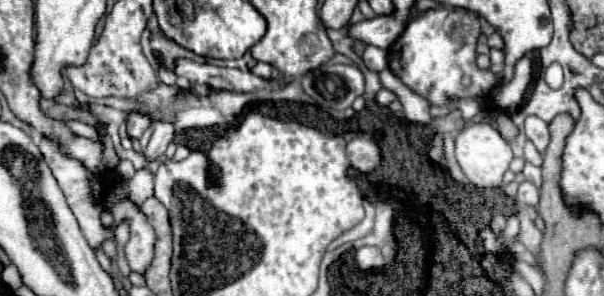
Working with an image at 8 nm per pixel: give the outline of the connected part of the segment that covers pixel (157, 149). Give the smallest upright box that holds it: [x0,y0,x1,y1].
[142,122,174,162]

